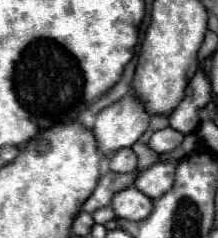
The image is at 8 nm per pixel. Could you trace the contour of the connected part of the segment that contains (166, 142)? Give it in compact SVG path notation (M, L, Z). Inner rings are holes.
M171 126L163 128L163 130L157 130L151 134L147 146L153 150L153 152L169 152L169 150L175 150L181 142L183 142L183 134L173 130Z

